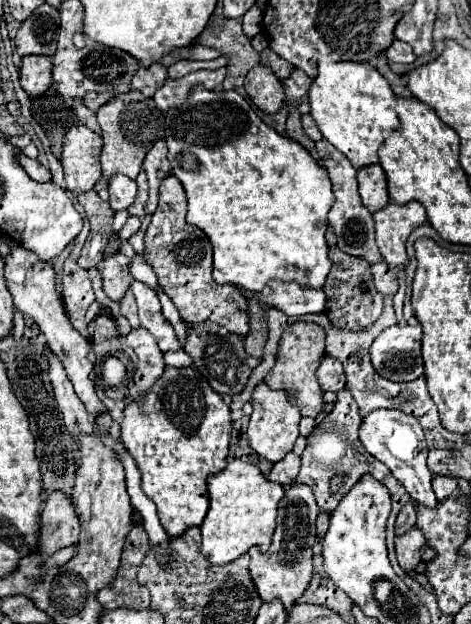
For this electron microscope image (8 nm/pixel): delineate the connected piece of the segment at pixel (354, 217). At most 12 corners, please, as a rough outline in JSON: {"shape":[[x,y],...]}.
{"shape":[[325,139],[315,143],[333,183],[329,225],[337,247],[381,259],[357,169]]}

